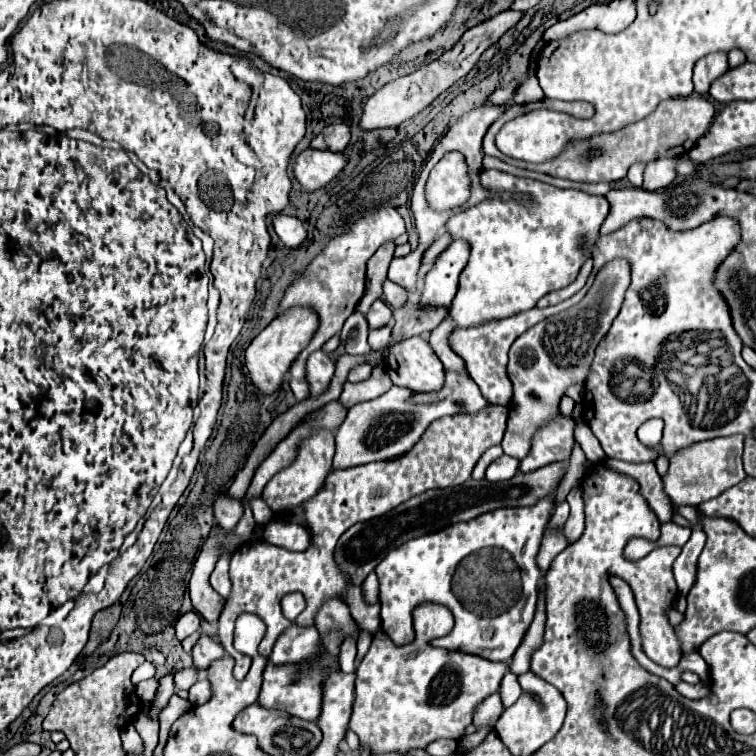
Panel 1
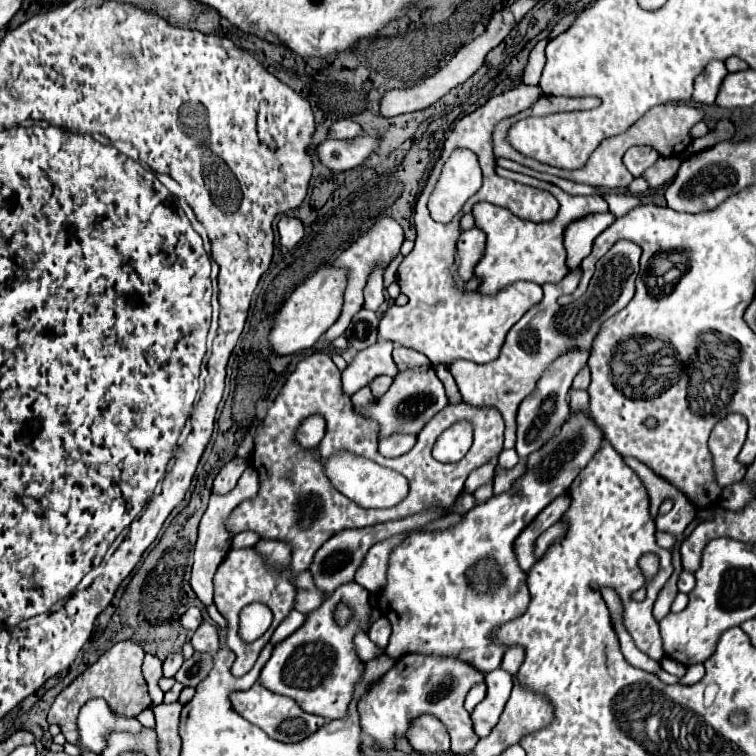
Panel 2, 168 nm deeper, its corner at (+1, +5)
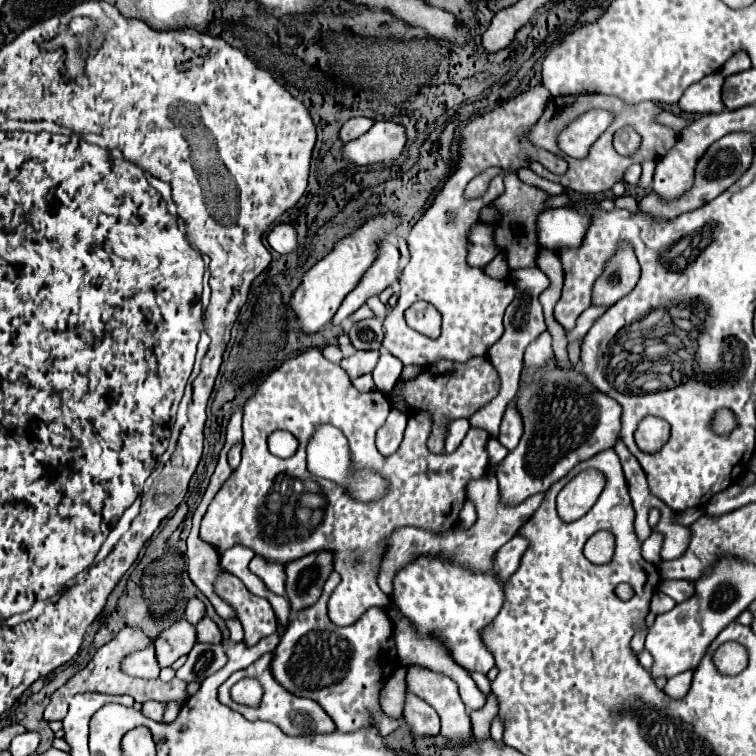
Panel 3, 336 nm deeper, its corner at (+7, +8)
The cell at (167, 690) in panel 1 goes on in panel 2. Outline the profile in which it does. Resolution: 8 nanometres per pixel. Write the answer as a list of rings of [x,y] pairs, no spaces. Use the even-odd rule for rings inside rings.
[[[174,653],[174,655],[168,655],[166,657],[166,661],[164,661],[164,677],[174,677],[176,675],[176,671],[180,669],[180,665],[182,665],[182,661],[184,661],[184,657],[182,655],[178,655],[178,653]]]

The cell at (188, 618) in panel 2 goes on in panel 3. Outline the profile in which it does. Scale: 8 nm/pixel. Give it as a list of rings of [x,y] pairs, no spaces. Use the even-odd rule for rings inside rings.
[[[192,598],[192,600],[188,602],[188,606],[186,606],[184,618],[186,618],[190,624],[198,624],[198,622],[204,618],[204,614],[206,614],[204,602],[198,600],[198,598]]]

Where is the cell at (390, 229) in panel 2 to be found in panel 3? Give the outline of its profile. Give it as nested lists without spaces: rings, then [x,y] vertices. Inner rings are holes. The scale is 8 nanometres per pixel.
[[[382,240],[378,260],[366,272],[366,276],[360,280],[360,284],[344,298],[344,302],[338,308],[332,322],[340,324],[344,318],[354,314],[370,296],[378,296],[382,290],[392,286],[398,280],[398,270],[400,270],[398,262],[400,262],[398,248],[394,244],[390,244],[388,240]]]

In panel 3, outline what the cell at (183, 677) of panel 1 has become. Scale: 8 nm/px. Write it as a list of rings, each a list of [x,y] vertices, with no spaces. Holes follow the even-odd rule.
[[[198,642],[190,654],[186,664],[176,672],[176,676],[184,682],[202,682],[210,674],[218,672],[226,664],[228,656],[224,644],[202,644]]]

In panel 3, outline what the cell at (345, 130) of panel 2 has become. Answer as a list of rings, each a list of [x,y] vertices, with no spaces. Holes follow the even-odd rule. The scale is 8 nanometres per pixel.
[[[352,118],[348,120],[342,130],[340,130],[340,138],[344,142],[350,142],[350,140],[356,140],[358,136],[362,136],[364,132],[368,132],[368,128],[372,128],[374,120],[372,118]]]

